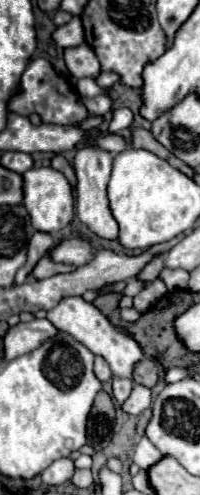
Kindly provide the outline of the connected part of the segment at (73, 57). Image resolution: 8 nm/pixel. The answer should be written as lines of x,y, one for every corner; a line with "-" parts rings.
87,44
65,50
65,64
67,64
71,76
77,80
79,78
95,80
101,74
101,64
99,64
95,52
91,52
91,48
87,48

